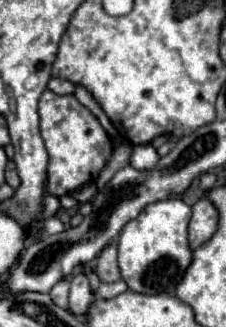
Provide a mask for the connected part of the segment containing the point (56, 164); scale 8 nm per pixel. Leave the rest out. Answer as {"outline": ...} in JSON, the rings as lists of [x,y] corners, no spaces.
{"outline":[[[46,89],[38,103],[40,113],[40,131],[48,151],[48,193],[62,197],[78,191],[86,183],[94,183],[108,163],[114,145],[108,133],[102,129],[98,119],[74,99],[74,95],[56,95]]]}

